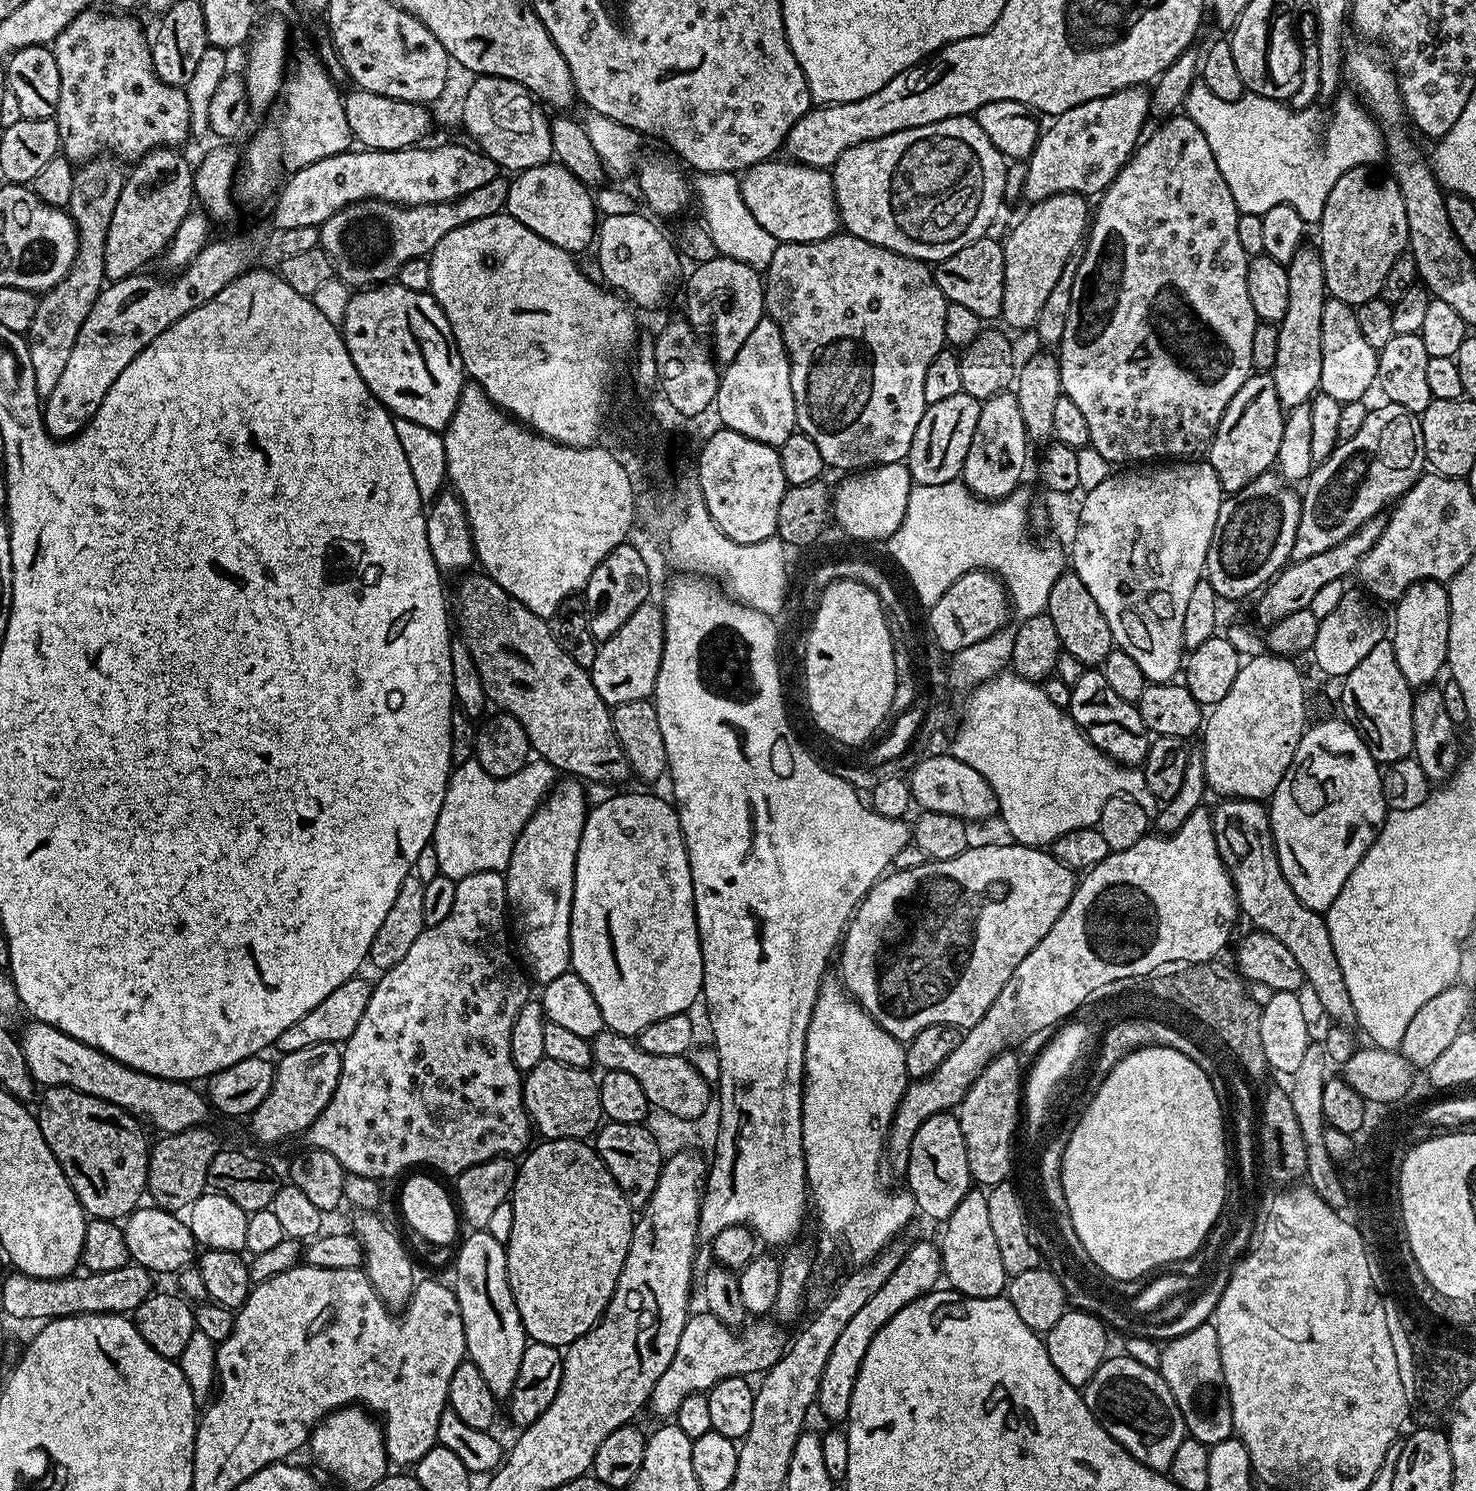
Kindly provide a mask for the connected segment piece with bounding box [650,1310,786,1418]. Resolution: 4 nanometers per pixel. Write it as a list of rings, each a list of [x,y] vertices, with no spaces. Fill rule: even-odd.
[[[700,1310],[697,1316],[696,1313],[689,1315],[682,1330],[682,1338],[678,1338],[678,1350],[674,1350],[670,1366],[662,1370],[662,1378],[658,1378],[654,1386],[650,1408],[664,1416],[660,1418],[672,1418],[675,1417],[678,1406],[682,1406],[682,1398],[695,1392],[707,1393],[722,1378],[748,1378],[751,1377],[751,1372],[767,1372],[784,1355],[786,1336],[784,1340],[783,1331],[785,1329],[779,1323],[768,1318],[757,1319],[739,1332],[737,1329],[727,1328],[707,1310]]]

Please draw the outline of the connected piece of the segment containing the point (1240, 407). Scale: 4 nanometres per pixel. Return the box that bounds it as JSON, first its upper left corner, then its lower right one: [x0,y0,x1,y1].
[1206,372,1286,493]

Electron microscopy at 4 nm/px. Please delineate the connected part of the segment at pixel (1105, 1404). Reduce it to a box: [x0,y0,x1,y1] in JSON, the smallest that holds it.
[1082,1354,1186,1473]

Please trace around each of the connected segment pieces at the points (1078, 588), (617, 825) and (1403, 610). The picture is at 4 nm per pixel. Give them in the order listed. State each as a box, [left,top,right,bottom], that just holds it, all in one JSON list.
[[1046,570,1114,666],[570,792,704,1037],[1390,580,1450,689]]

